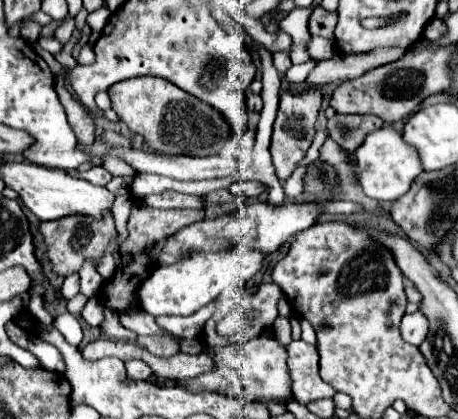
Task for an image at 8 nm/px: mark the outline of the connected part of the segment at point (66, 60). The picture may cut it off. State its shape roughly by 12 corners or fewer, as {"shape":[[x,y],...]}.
{"shape":[[75,30],[73,40],[63,46],[63,52],[55,60],[64,68],[70,69],[77,64],[71,56],[79,32]]}

